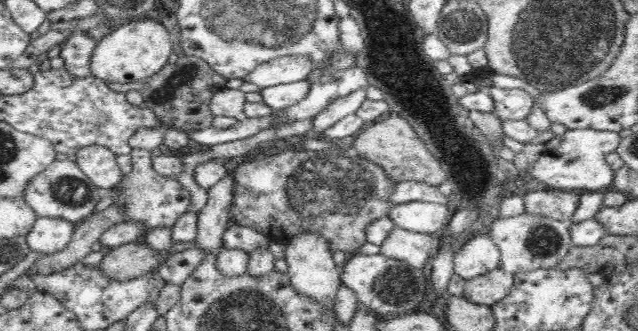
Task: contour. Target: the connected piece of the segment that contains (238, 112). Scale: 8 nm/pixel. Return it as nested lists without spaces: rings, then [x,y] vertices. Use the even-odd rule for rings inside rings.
[[[225,89],[213,95],[210,109],[212,115],[233,117],[235,120],[245,120],[244,106],[247,103],[261,103],[261,92],[243,93],[240,89]]]

